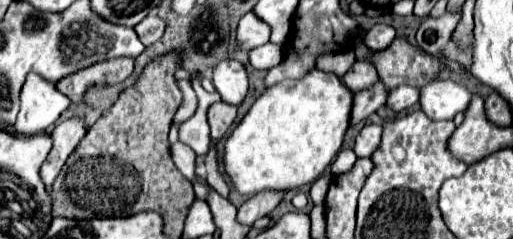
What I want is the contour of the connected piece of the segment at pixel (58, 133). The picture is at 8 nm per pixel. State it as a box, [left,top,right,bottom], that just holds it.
[40,116,86,188]

